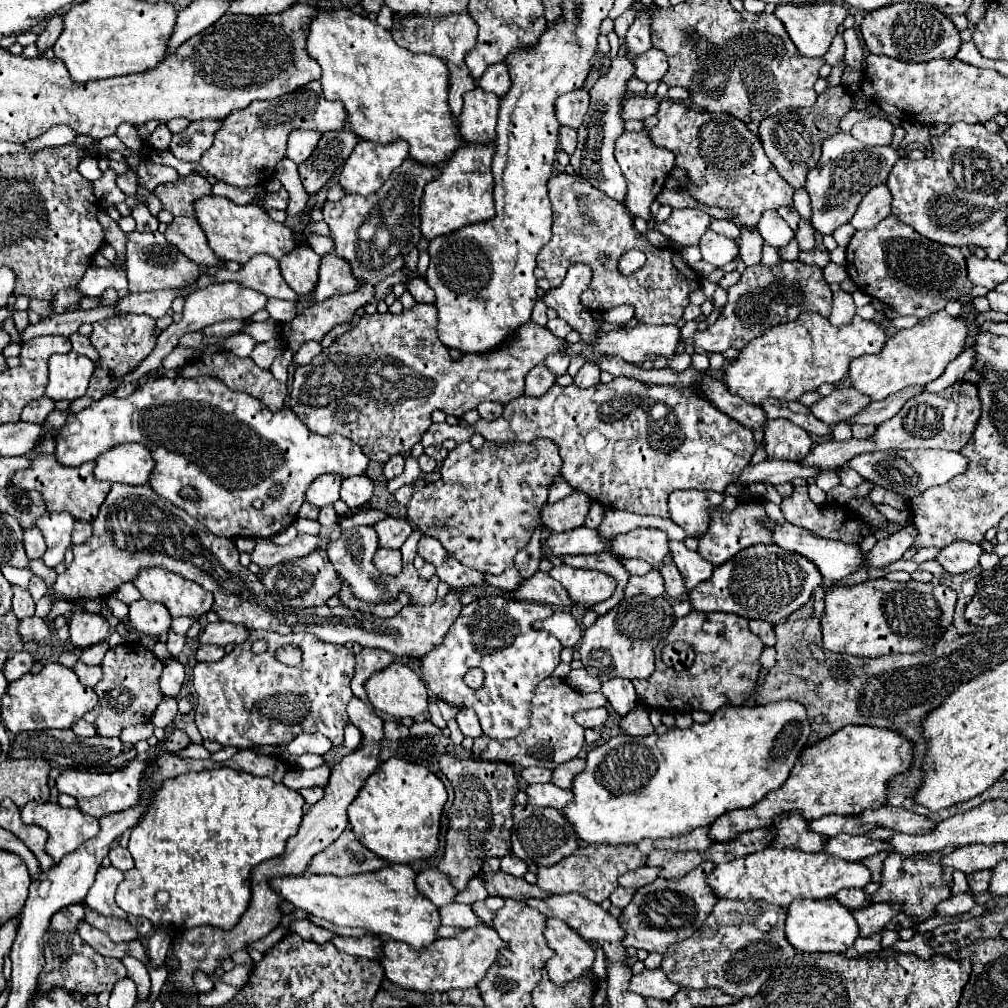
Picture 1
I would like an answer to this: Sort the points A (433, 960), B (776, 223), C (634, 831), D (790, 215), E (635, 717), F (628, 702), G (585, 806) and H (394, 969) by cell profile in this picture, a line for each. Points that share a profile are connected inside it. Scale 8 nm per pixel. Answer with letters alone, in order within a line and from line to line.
A H
B
C G
D
E
F

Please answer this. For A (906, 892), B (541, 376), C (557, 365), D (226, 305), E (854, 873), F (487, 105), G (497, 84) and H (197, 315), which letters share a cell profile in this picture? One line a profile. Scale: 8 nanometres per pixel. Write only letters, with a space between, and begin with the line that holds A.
A
B
C
D H
E
F
G

